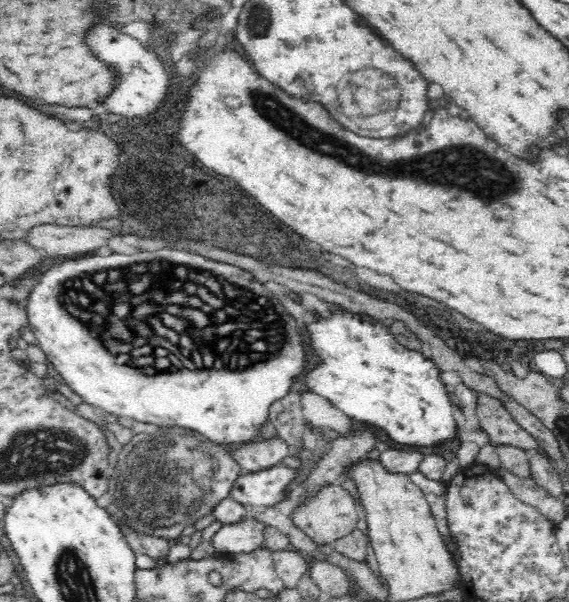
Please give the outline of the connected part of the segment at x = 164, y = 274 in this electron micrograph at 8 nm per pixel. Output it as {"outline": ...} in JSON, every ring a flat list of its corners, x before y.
{"outline":[[184,246,154,250,154,252,136,252,136,254,108,254,108,256,88,256,76,260,56,262,50,268,42,270,30,286,26,299,26,326,34,334,38,347,46,355,48,363,62,376,67,384,78,396,99,409,103,413,110,413,126,418,136,418,140,422,154,422,158,426,184,426,192,428,214,442,226,442,234,446,244,440,253,440,257,436,257,429,267,420,266,410,274,398,280,398,290,388,290,378,294,374,304,372,304,348,302,338,296,334,296,324,292,318,282,310,282,304,264,290,260,282,250,272,244,272,236,266,206,260,198,256,194,250]]}

